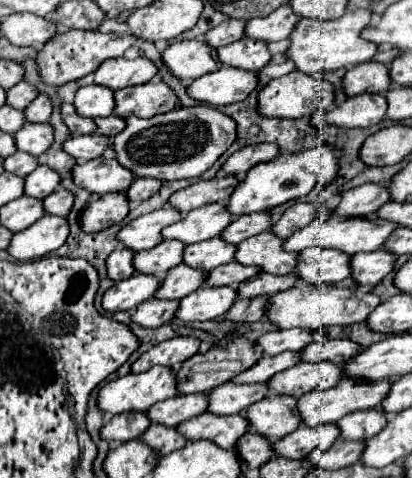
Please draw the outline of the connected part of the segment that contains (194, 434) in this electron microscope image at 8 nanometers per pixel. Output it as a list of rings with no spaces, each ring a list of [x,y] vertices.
[[[203,412],[203,414],[199,414],[199,416],[195,416],[195,418],[179,424],[179,432],[181,432],[187,440],[203,440],[203,438],[207,438],[207,440],[213,440],[215,444],[223,446],[225,450],[235,450],[239,438],[247,432],[247,420],[245,420],[243,414],[237,414],[237,416],[219,416],[219,418],[215,418],[215,414]]]

